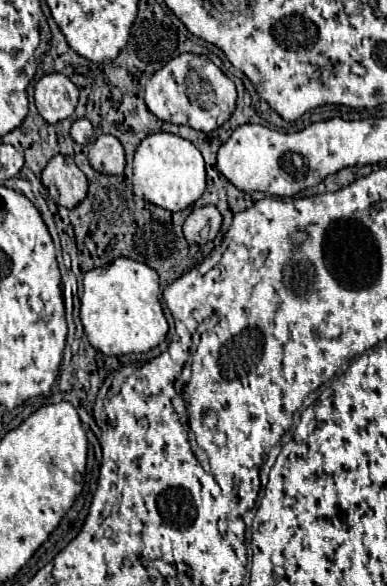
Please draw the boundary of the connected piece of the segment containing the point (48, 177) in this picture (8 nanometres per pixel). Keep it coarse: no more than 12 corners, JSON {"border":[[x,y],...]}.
{"border":[[53,156],[43,186],[63,208],[87,196],[87,178],[71,156]]}

